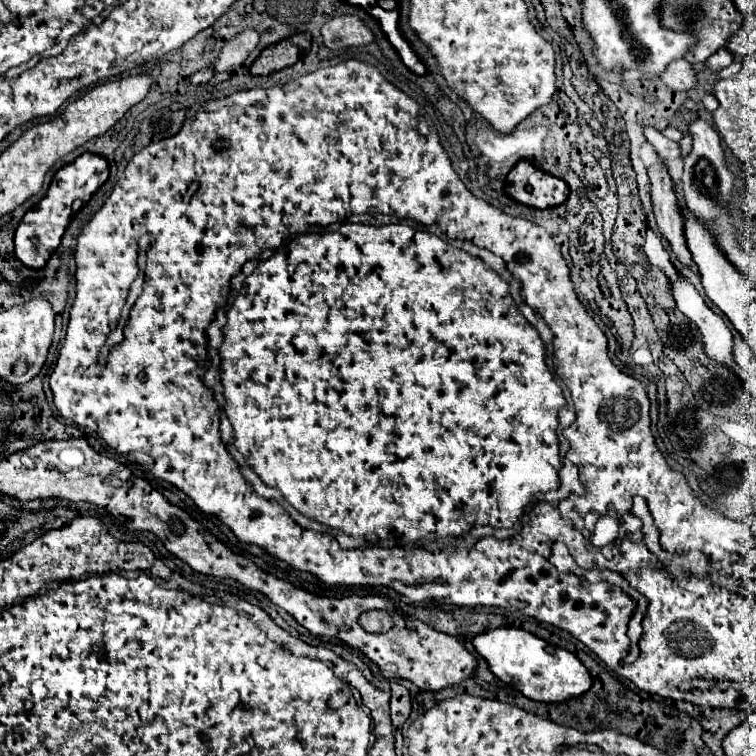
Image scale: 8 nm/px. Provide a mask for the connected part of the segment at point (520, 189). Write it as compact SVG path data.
M520 161L508 173L504 193L522 205L534 209L548 209L566 201L568 185L562 179L536 169L528 161Z

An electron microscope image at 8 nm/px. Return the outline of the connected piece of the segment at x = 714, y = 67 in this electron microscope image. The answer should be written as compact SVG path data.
M718 49L718 53L714 53L706 59L706 69L710 69L712 73L718 73L720 69L728 67L732 63L732 59L734 57L732 57L732 53L728 53L728 49Z

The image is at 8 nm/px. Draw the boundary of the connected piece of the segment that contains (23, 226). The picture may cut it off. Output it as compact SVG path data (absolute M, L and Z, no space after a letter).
M84 153L84 155L76 157L70 165L64 165L54 175L46 197L22 217L22 221L16 229L16 235L14 235L16 257L30 269L42 269L62 241L62 235L72 217L72 203L76 199L80 199L86 204L106 179L108 179L108 163L100 155Z

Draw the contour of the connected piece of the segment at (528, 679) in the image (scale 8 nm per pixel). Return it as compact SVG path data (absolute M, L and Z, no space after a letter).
M498 627L484 631L472 639L474 649L488 661L490 671L504 683L514 685L522 695L534 701L556 703L576 695L582 695L590 689L592 679L586 667L566 649L548 651L548 643L538 639L536 635L514 629L514 627Z

